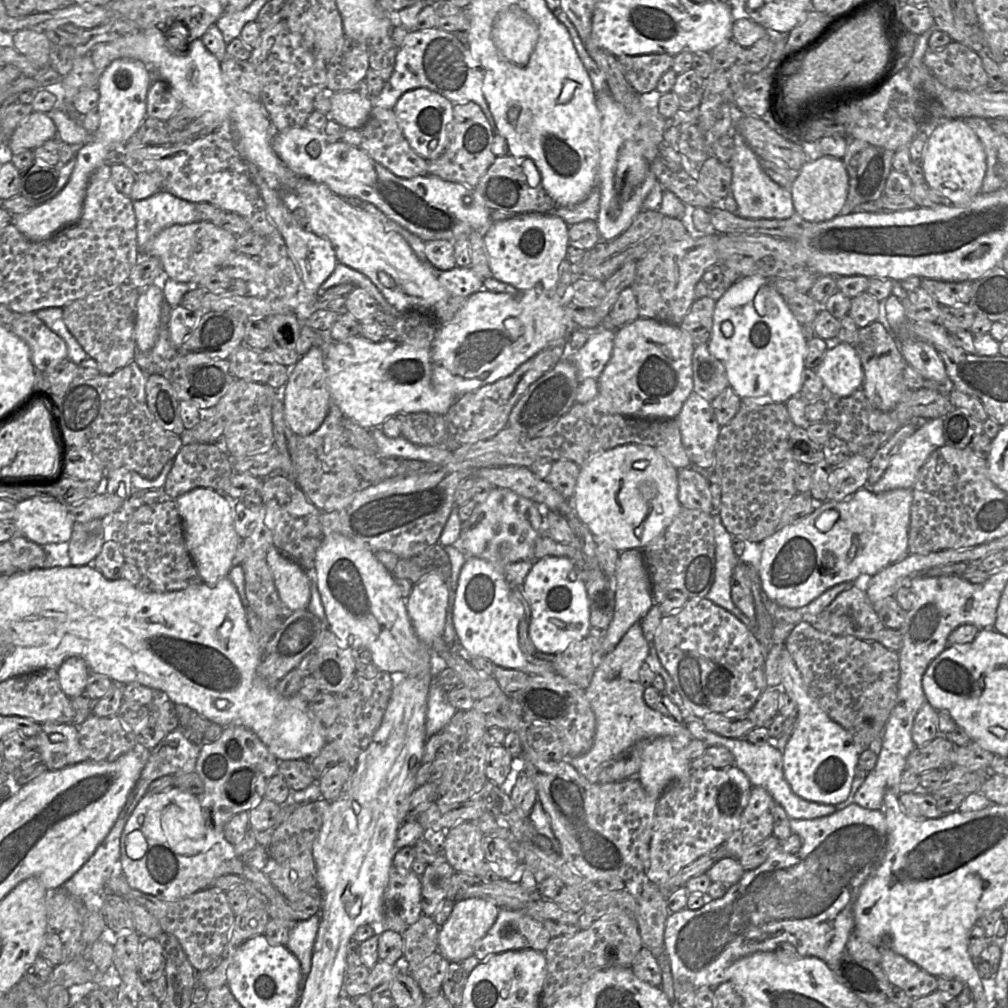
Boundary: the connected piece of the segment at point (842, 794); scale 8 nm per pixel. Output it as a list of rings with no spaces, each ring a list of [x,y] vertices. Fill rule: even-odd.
[[[784,646],[780,660],[782,692],[797,706],[796,725],[782,751],[783,775],[791,790],[807,801],[825,805],[845,802],[850,794],[859,753],[851,734],[819,707],[809,696],[800,672]]]

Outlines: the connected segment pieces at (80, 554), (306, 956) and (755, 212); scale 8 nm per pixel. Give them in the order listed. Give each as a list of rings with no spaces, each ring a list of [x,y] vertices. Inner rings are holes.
[[[102,519],[75,523],[69,541],[69,556],[73,566],[91,565],[105,543]]]
[[[320,911],[307,920],[298,921],[289,931],[286,947],[297,957],[301,966],[302,980],[312,967],[312,953],[320,925]]]
[[[733,131],[734,153],[729,166],[732,169],[731,195],[737,202],[738,216],[745,219],[787,219],[796,216],[790,189],[774,182],[763,170],[760,159],[744,137]]]

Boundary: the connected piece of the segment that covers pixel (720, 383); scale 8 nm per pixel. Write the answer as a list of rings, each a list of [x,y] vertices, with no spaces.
[[[707,343],[695,346],[692,356],[693,391],[711,402],[730,386],[723,363],[713,356]]]

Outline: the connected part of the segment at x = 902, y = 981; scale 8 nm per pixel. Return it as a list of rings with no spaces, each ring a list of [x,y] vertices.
[[[887,946],[880,947],[880,966],[889,982],[912,999],[937,991],[936,977]]]

